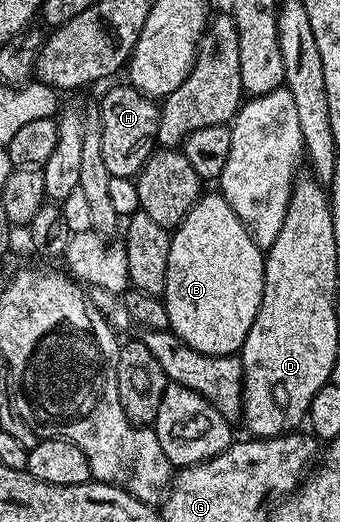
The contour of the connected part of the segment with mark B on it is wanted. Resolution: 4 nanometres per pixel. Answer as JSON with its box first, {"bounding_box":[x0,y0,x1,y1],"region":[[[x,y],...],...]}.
{"bounding_box":[163,194,265,356],"region":[[[214,194],[214,196],[202,195],[201,199],[193,205],[192,210],[181,219],[181,223],[172,229],[169,241],[171,242],[171,250],[167,250],[167,282],[165,283],[165,295],[163,297],[167,318],[169,319],[169,328],[179,338],[183,338],[183,342],[187,342],[187,346],[195,346],[195,350],[199,350],[203,354],[231,356],[240,353],[243,342],[247,338],[247,330],[251,330],[251,322],[255,322],[255,314],[259,314],[259,302],[263,298],[263,278],[265,277],[263,250],[253,241],[251,234],[243,226],[243,222],[239,222],[235,210],[231,210],[231,206],[226,202],[225,197],[220,194]]]}

